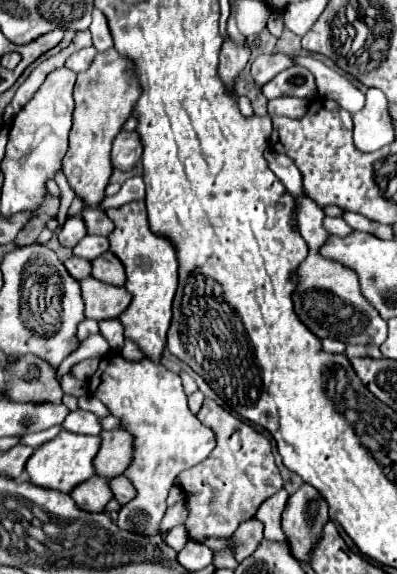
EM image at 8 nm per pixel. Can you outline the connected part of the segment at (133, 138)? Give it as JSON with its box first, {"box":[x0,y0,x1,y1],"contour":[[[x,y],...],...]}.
{"box":[111,132,141,170],"contour":[[[119,132],[113,140],[111,164],[119,170],[131,170],[135,162],[141,158],[141,140],[137,132]]]}

